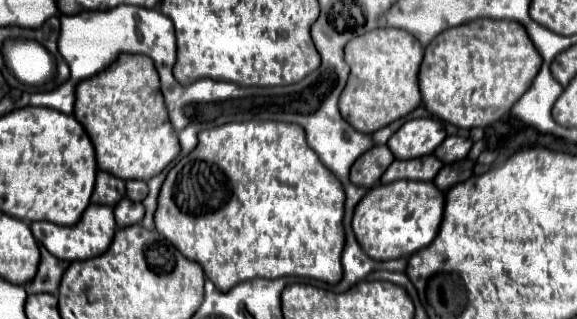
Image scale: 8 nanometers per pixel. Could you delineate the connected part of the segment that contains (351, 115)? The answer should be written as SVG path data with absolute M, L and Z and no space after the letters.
M377 28L353 38L345 46L345 62L351 66L351 74L339 100L343 118L359 132L373 134L379 128L385 128L387 124L413 112L421 104L417 82L421 60L421 42L405 30Z

